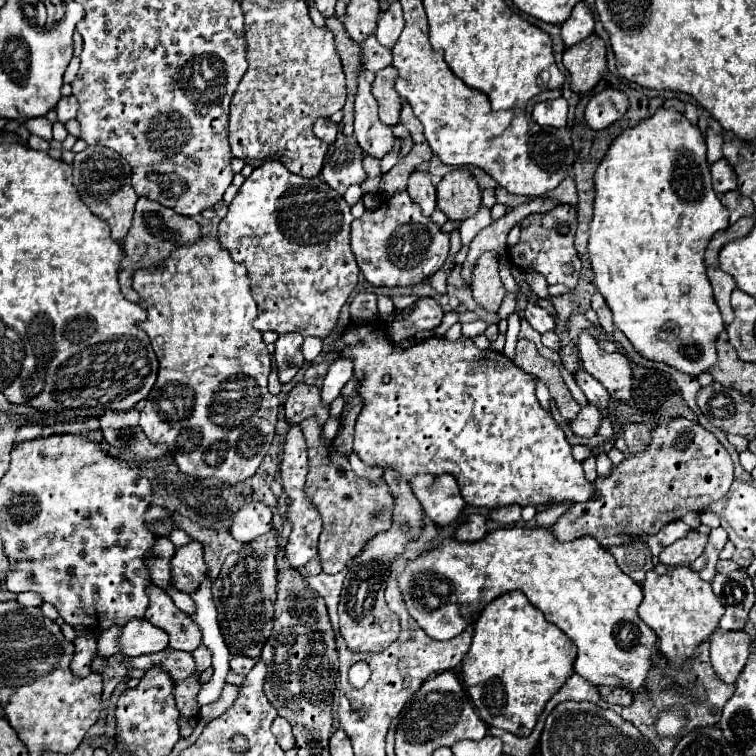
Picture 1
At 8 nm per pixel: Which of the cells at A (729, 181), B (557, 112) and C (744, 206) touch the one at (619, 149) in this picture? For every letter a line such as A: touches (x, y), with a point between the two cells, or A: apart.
A: touches (711, 181)
B: apart
C: touches (726, 208)

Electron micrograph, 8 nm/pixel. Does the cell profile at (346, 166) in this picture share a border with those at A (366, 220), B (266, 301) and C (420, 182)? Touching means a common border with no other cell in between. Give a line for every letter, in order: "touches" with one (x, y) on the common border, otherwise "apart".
A: apart
B: touches (330, 186)
C: apart

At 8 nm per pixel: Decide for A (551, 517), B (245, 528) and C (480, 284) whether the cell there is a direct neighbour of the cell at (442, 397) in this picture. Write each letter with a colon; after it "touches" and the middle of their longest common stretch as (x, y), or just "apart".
A: touches (555, 503)
B: apart
C: apart

